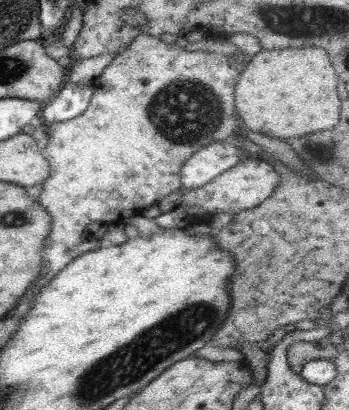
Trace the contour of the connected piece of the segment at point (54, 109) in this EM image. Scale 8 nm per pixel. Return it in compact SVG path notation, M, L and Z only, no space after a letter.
M65 81L57 96L45 104L40 118L44 124L73 119L84 113L91 95L93 95L93 86Z

